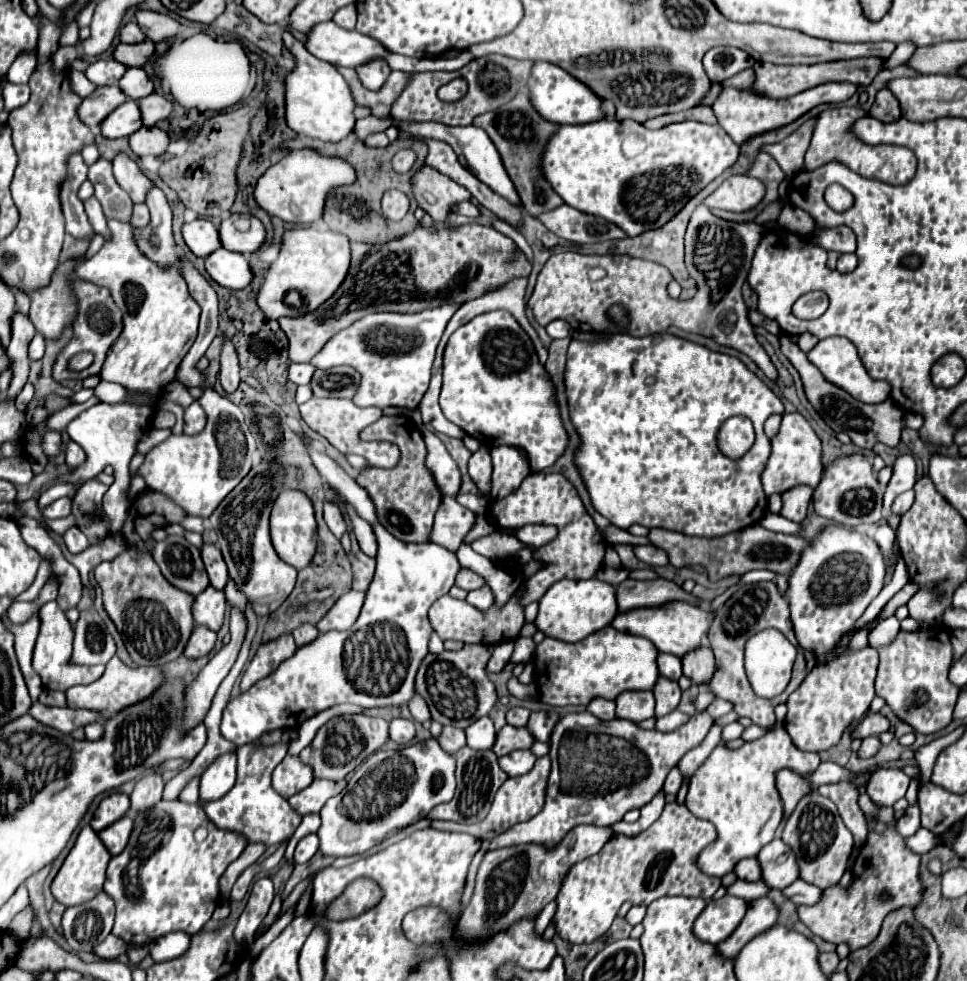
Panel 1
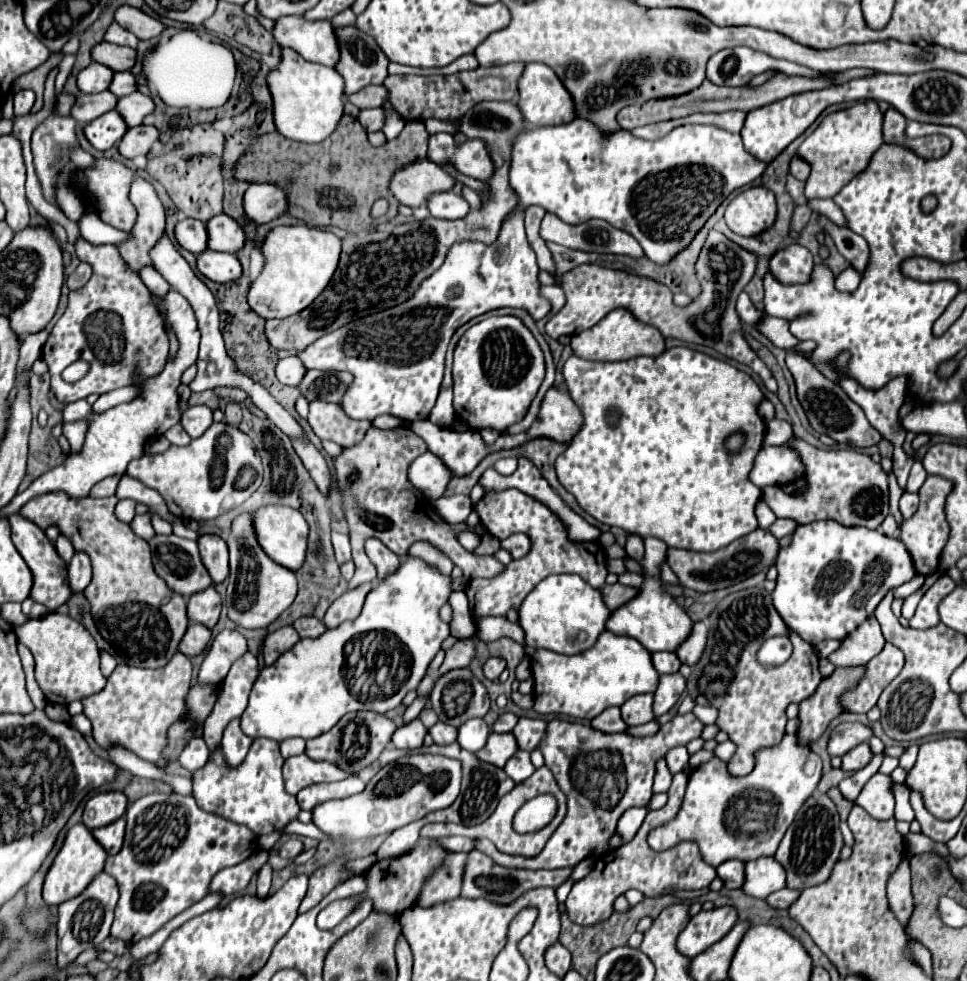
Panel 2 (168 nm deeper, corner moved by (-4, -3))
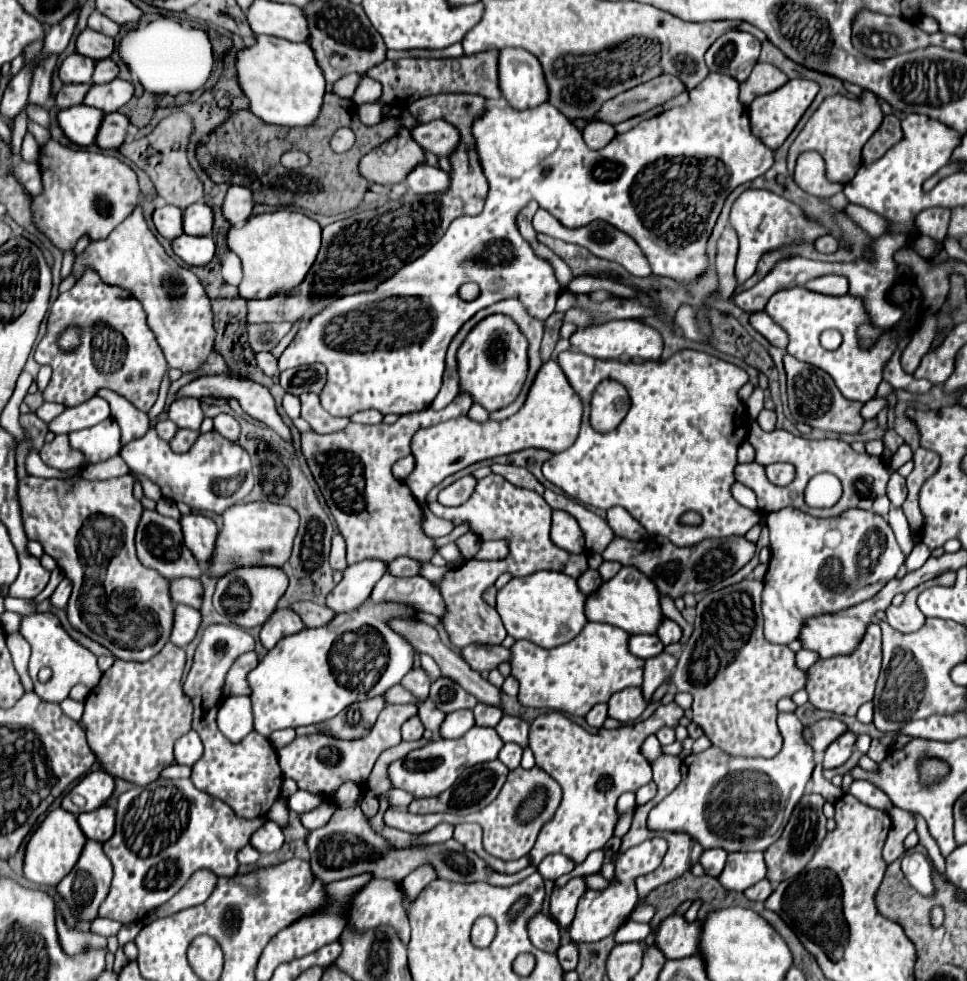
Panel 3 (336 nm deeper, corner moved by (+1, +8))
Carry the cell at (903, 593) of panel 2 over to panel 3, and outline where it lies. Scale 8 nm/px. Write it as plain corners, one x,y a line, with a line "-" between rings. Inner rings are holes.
918,543
918,545
912,549
912,553
906,557
906,567
908,567
908,571
920,569
920,567
926,563
928,557
930,557
930,549
928,549
924,543

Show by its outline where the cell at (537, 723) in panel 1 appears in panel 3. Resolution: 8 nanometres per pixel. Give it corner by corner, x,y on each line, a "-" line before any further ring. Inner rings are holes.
504,715
494,729
504,743
516,743
524,749
528,747
528,727
530,725
526,721
512,715

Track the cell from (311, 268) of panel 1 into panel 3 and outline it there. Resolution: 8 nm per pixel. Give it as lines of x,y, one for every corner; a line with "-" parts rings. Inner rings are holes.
280,209
250,217
242,227
230,227
226,241
242,261
242,281
238,285
242,299
266,299
274,293
294,289
306,277
320,249
322,227
304,213

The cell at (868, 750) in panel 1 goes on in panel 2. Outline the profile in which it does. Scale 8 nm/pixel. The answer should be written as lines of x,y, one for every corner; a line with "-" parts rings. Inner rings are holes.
867,742
855,746
853,750
849,750
845,756
843,756
843,764
841,768
847,770
847,772
857,772
861,768
865,768
869,762
871,762
873,754
871,754
871,748

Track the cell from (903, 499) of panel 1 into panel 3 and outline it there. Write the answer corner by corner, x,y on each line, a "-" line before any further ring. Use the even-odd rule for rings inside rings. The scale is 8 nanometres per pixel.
892,473
886,487
886,495
894,507
900,507
902,501
906,499
906,479
898,473

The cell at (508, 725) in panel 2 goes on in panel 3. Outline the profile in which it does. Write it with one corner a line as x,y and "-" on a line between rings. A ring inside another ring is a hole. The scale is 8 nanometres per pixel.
478,703
472,711
474,711
474,721
478,727
494,727
504,715
502,709
494,709
494,707
482,705
482,703

